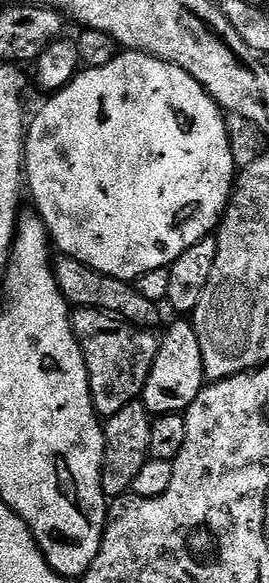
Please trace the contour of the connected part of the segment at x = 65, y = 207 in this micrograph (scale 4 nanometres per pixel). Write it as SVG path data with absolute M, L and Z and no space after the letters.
M123 50L112 61L108 61L108 65L79 70L61 91L53 92L47 99L50 100L35 115L33 112L28 123L24 183L28 188L29 198L31 195L38 206L38 218L46 224L46 229L50 232L53 246L57 250L59 247L65 258L75 259L107 279L136 281L144 273L152 273L161 267L169 268L176 257L180 257L180 253L196 245L196 241L211 234L221 223L236 182L236 151L230 145L230 133L226 129L227 116L206 88L198 84L187 71L165 59L158 59L155 55Z

